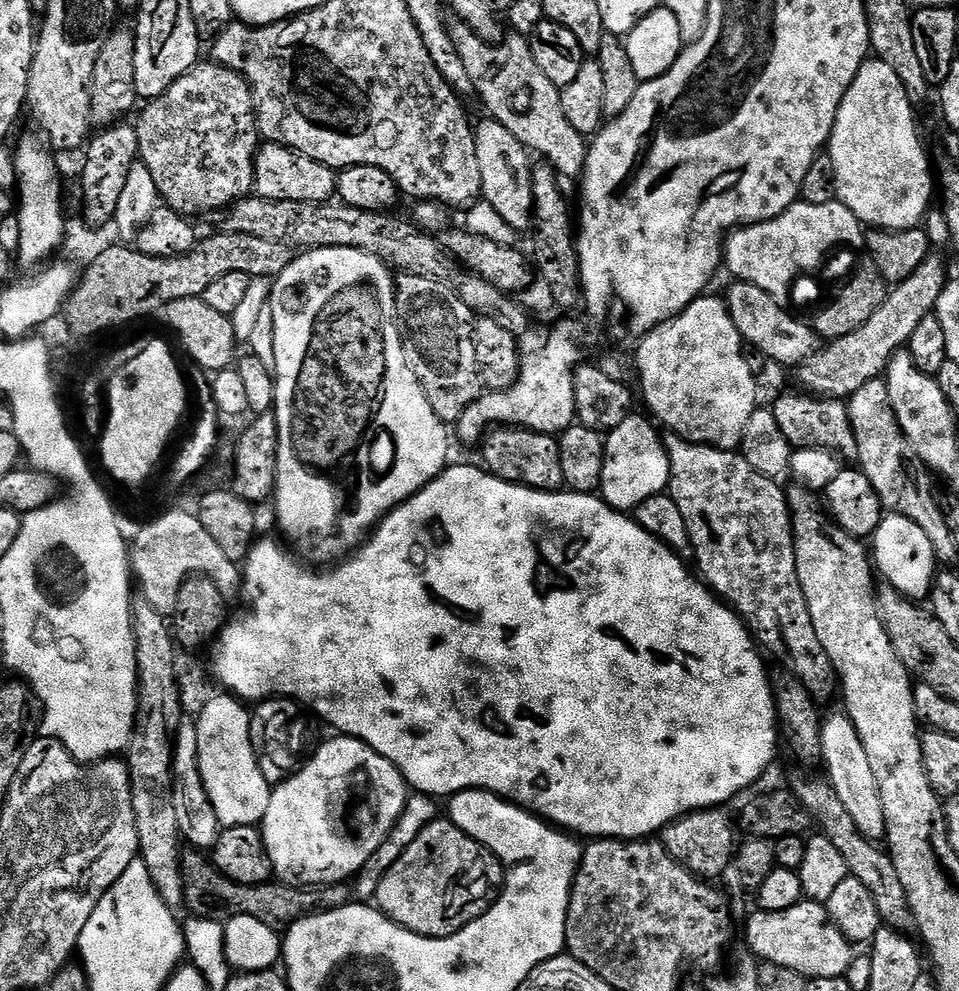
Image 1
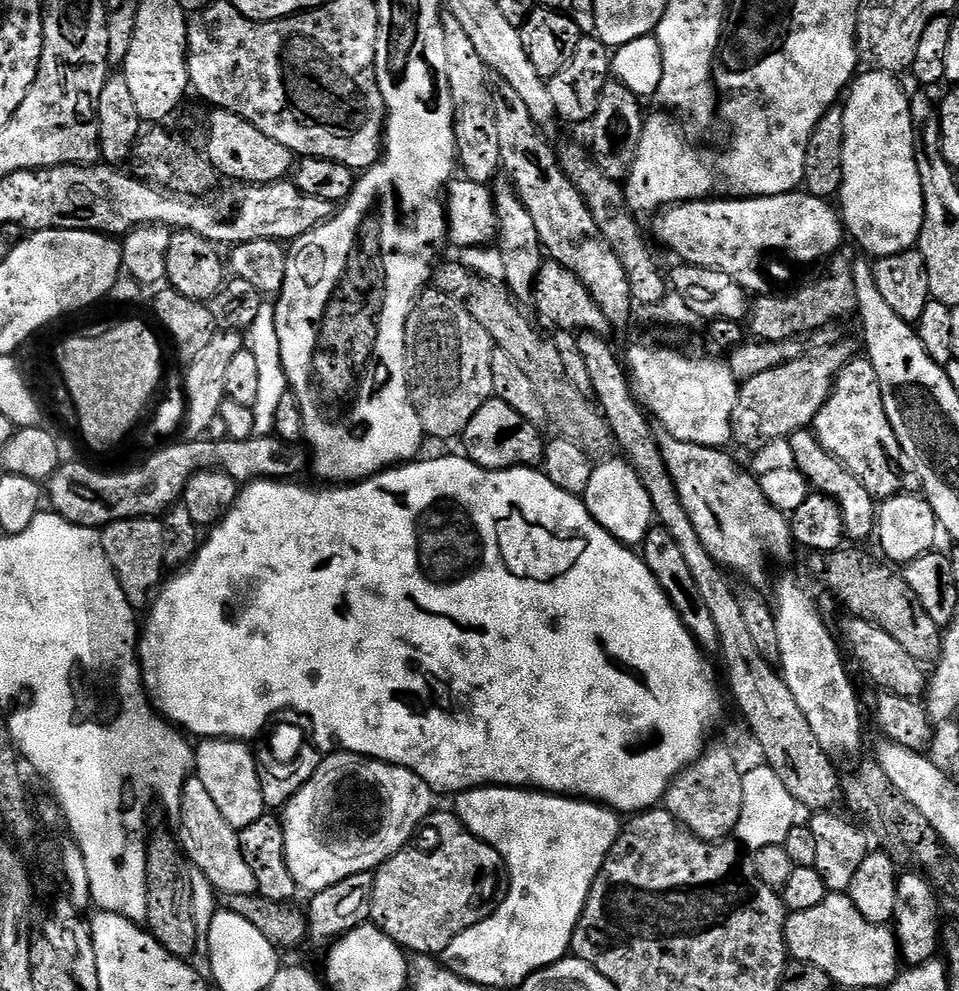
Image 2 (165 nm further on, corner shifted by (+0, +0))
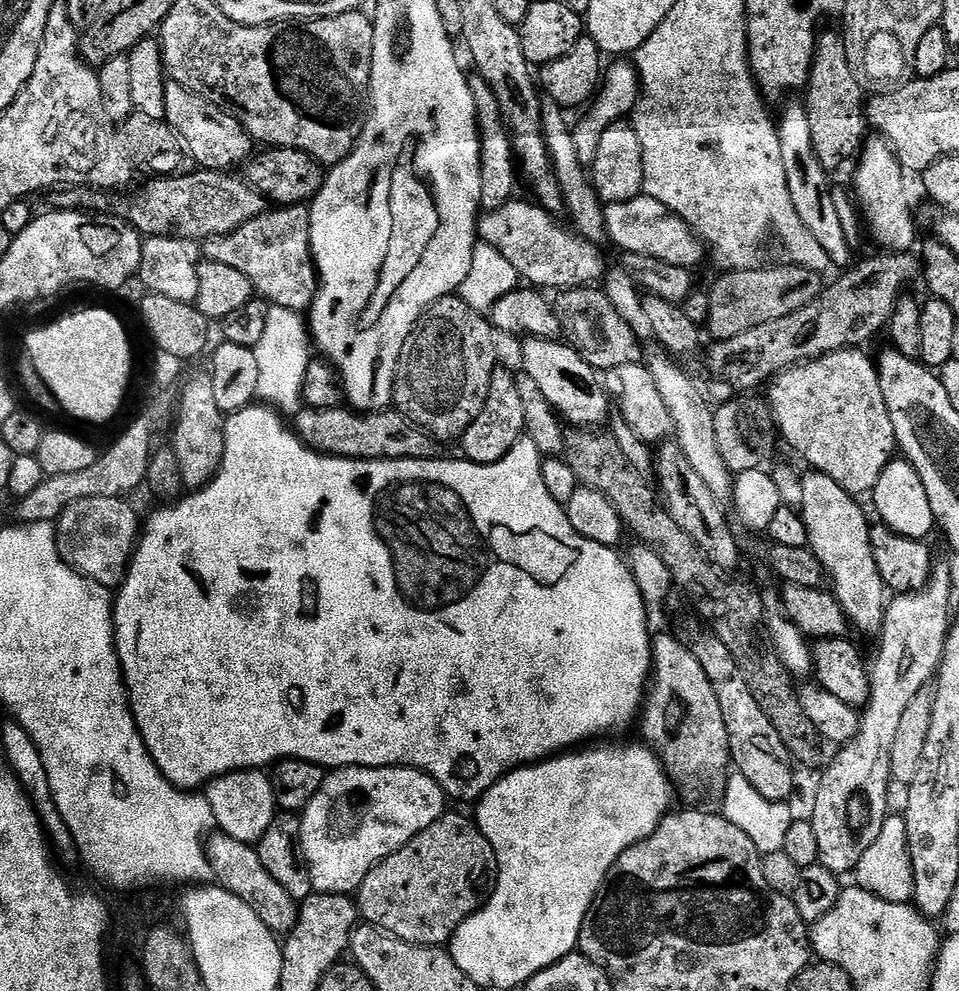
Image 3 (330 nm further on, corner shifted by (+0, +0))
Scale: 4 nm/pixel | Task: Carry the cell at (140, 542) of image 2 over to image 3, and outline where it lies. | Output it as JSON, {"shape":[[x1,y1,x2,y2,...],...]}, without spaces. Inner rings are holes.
{"shape":[[123,496,82,498,82,502,66,506,66,510,54,522,56,549,65,564,109,590,119,588,123,582,142,531,141,517,136,517,135,510,128,503]]}

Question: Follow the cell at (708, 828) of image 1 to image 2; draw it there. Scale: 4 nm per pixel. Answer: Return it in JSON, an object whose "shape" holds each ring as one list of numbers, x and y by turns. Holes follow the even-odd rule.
{"shape":[[727,746,709,747,703,756,674,778,662,806,680,825,699,840,719,844,735,833,742,813,743,775,738,774]]}

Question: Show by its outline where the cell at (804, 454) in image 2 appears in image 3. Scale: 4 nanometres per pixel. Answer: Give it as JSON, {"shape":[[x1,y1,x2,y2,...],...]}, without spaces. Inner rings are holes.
{"shape":[[815,470,805,471,800,481,802,502,798,511,808,531,808,548,821,564,827,579,832,579,830,591,842,606,849,625,864,636,879,637,884,628,886,587,874,562,874,550,870,544,873,525,860,509,861,501,842,490,834,478]]}

